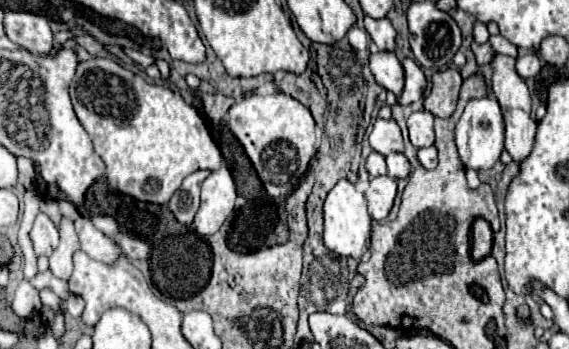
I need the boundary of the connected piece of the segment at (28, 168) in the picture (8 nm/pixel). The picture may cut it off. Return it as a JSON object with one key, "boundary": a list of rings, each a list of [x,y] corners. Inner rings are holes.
{"boundary":[[[18,158],[18,180],[26,190],[32,190],[36,172],[34,172],[34,164],[28,158]]]}

